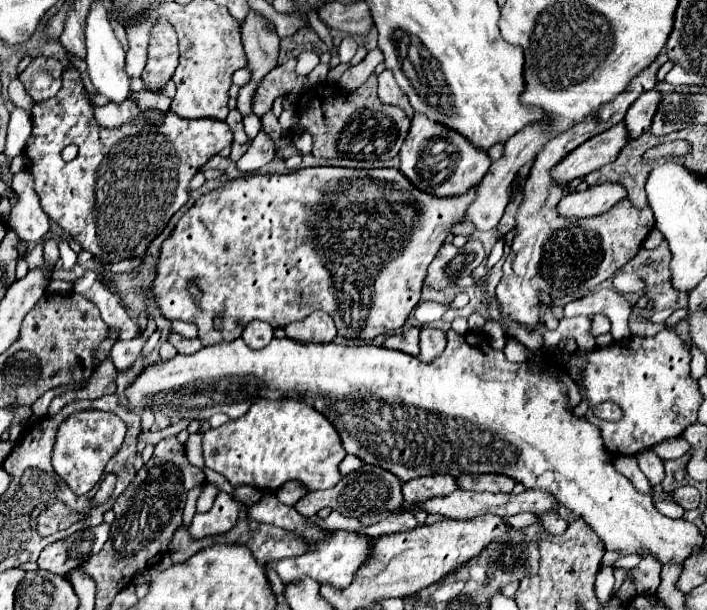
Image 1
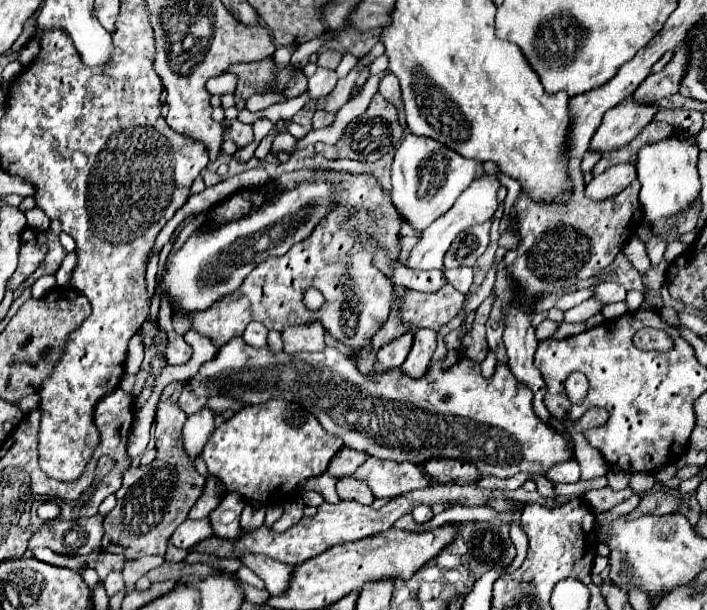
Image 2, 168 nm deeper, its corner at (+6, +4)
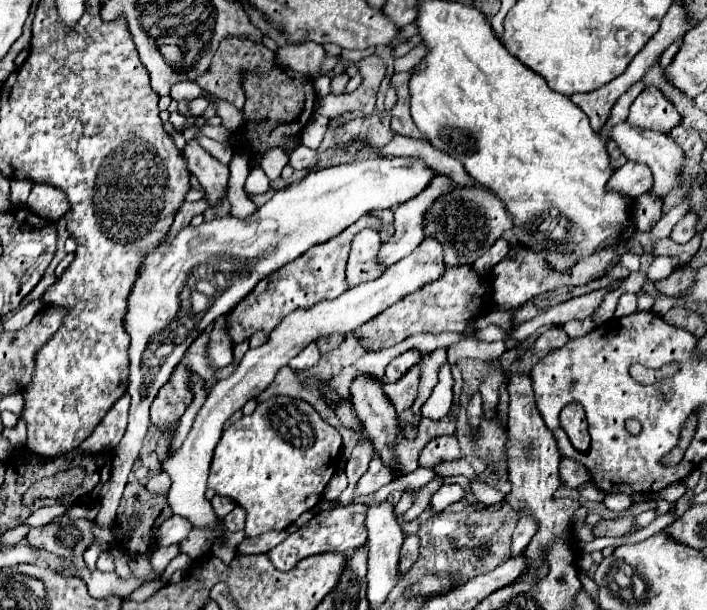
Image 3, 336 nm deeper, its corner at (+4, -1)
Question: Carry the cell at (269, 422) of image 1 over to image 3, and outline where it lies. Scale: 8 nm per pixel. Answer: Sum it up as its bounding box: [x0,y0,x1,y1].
[208,396,340,536]

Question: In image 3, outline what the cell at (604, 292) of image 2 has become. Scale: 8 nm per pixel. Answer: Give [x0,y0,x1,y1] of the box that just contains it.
[614,294,638,318]

